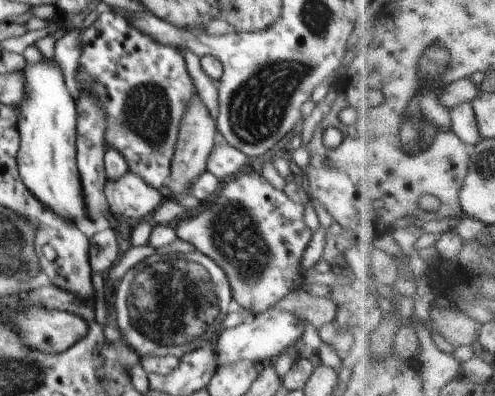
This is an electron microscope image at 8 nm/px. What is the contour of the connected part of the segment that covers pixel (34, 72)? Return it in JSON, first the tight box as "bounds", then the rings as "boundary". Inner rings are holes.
{"bounds":[17,61,87,222],"boundary":[[[56,61],[26,64],[25,96],[19,104],[21,119],[17,124],[21,146],[17,153],[18,172],[27,190],[47,210],[74,222],[87,218],[83,186],[76,162],[77,107],[65,85],[63,72]]]}

